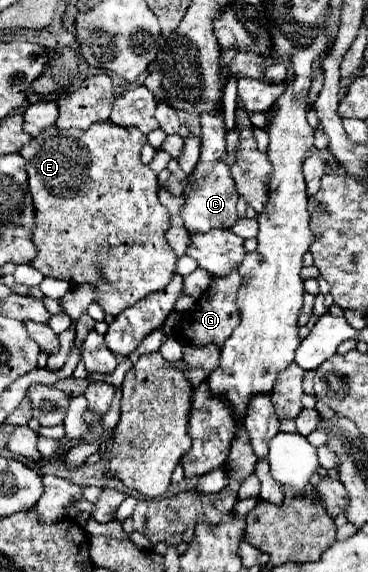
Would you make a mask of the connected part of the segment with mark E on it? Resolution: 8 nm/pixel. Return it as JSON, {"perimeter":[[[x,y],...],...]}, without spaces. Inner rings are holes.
{"perimeter":[[[100,121],[86,131],[50,127],[20,151],[26,161],[36,213],[34,245],[38,247],[38,255],[32,265],[46,277],[64,279],[70,285],[94,283],[98,287],[98,303],[110,315],[118,315],[148,293],[164,289],[176,267],[176,255],[164,237],[170,229],[170,213],[156,195],[158,175],[140,161],[144,143],[146,135],[140,129]]]}

